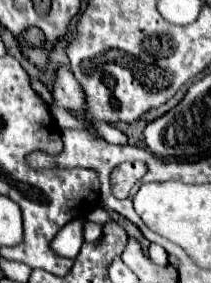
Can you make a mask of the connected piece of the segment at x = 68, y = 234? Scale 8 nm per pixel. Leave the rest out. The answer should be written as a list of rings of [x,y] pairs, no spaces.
[[[73,220],[69,224],[65,224],[57,236],[53,238],[53,244],[51,250],[65,256],[65,258],[75,258],[75,254],[79,252],[81,244],[83,244],[83,234],[81,234],[81,226],[83,222],[81,220]]]

